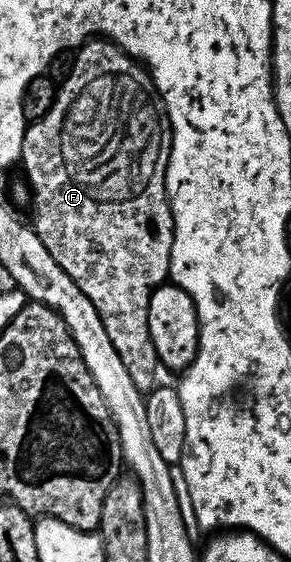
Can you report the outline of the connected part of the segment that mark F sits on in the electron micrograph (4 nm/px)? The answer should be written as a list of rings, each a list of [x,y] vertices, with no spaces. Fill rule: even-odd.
[[[93,36],[81,43],[69,67],[69,77],[60,83],[57,90],[57,99],[49,106],[49,111],[38,122],[30,121],[24,127],[25,135],[19,138],[21,143],[20,165],[25,165],[24,181],[27,183],[33,206],[33,220],[31,227],[38,234],[47,251],[54,257],[55,263],[78,286],[83,296],[91,300],[95,311],[101,317],[102,326],[111,344],[118,352],[119,360],[130,373],[131,380],[141,392],[154,389],[153,377],[159,365],[155,352],[155,344],[151,340],[149,331],[149,301],[153,291],[169,278],[169,261],[173,247],[173,210],[169,207],[169,194],[165,190],[165,173],[169,163],[169,148],[171,145],[171,131],[169,129],[169,116],[160,94],[153,86],[153,76],[141,65],[138,59],[129,55],[115,42],[104,36]]]

